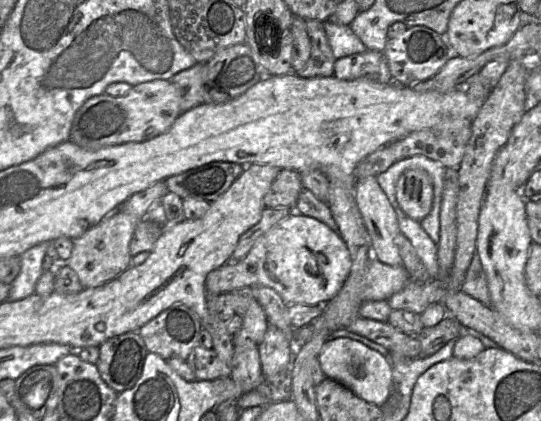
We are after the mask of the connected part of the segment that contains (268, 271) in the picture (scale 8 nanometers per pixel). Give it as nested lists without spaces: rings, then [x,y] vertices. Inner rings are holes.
[[[293,211],[261,236],[240,261],[229,261],[205,279],[207,295],[260,285],[273,289],[286,305],[324,305],[343,286],[351,268],[348,248],[338,232],[326,224]]]

